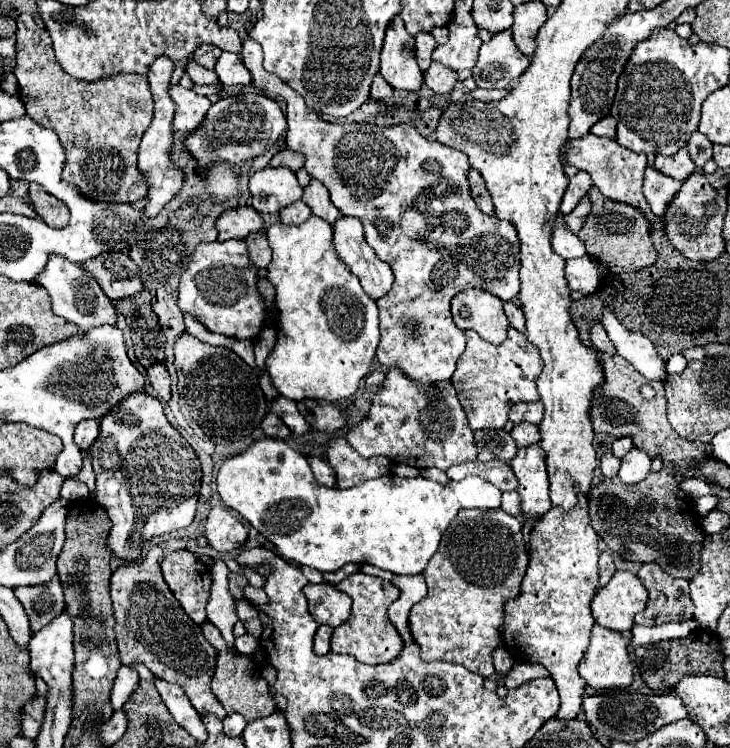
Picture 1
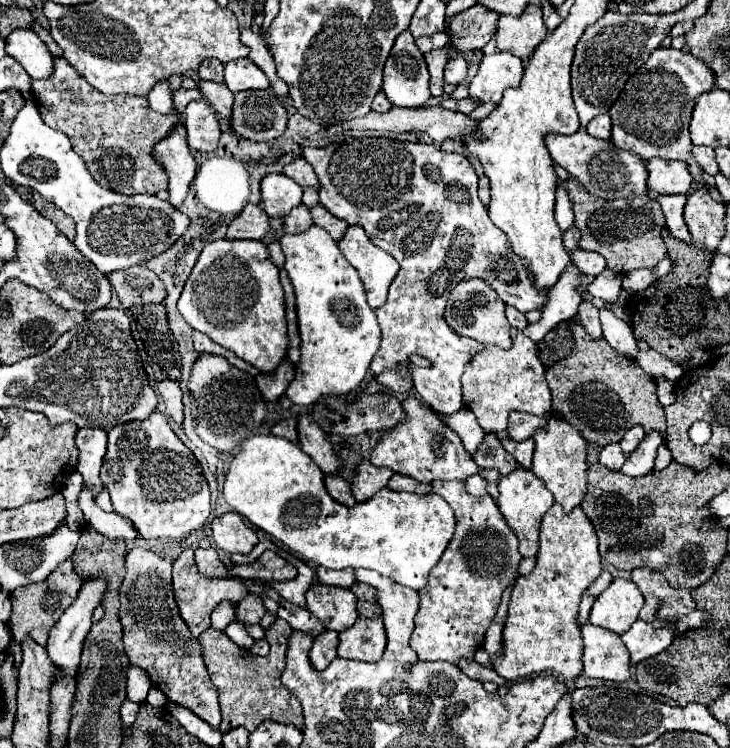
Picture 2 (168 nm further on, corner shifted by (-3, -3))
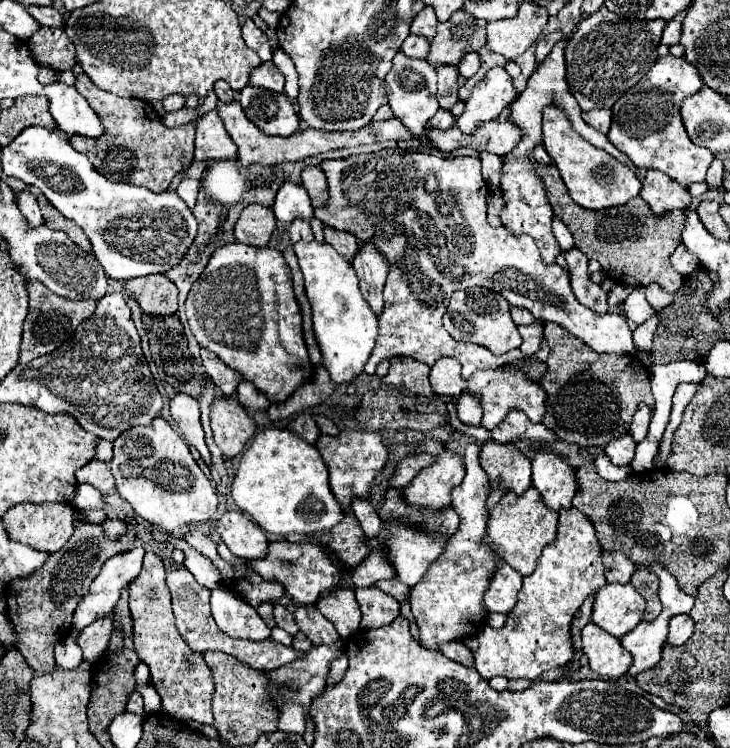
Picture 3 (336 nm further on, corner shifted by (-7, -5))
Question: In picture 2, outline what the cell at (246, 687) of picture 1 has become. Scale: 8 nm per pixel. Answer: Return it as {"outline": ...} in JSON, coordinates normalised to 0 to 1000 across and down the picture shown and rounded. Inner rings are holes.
{"outline":[[[386,826],[375,829],[363,846],[363,853],[371,864],[370,874],[364,880],[348,877],[337,872],[334,866],[326,866],[307,845],[299,845],[293,840],[285,840],[274,848],[271,856],[279,869],[279,885],[282,885],[285,901],[288,901],[290,914],[299,920],[301,952],[304,952],[301,979],[312,979],[315,973],[323,973],[323,971],[334,971],[345,979],[362,963],[403,968],[408,976],[414,976],[414,968],[416,968],[414,944],[392,920],[386,920],[386,912],[384,912],[386,882],[389,882],[392,856],[397,845],[400,840],[392,829]],[[400,933],[403,933],[403,944],[400,944]]]}

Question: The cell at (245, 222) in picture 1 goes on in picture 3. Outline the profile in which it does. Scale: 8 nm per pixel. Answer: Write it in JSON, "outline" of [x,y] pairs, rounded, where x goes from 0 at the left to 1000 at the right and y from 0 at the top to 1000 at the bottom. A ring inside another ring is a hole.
{"outline":[[[342,273],[332,281],[321,305],[321,316],[332,326],[359,332],[359,329],[367,329],[375,305],[378,305],[378,289],[373,278]]]}

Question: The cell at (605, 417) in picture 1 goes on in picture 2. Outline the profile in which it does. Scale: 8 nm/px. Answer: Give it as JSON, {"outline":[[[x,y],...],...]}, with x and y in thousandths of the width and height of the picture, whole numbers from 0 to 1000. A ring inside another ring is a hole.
{"outline":[[[784,428],[784,444],[786,444],[786,455],[789,463],[786,468],[767,484],[762,484],[759,489],[751,492],[751,516],[756,521],[756,545],[764,556],[770,556],[775,564],[781,564],[786,572],[792,572],[797,578],[797,583],[819,596],[833,596],[833,594],[844,594],[855,586],[858,575],[863,570],[879,570],[885,580],[890,578],[904,578],[912,594],[912,556],[910,556],[910,543],[901,535],[899,527],[899,508],[893,503],[888,503],[871,481],[863,479],[852,479],[847,476],[836,460],[830,460],[830,455],[814,455],[803,447],[803,441],[797,439],[797,433],[792,433],[789,428]]]}

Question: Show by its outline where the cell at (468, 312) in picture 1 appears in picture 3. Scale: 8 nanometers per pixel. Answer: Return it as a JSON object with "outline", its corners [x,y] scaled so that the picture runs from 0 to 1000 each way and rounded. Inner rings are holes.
{"outline":[[[658,382],[627,388],[619,393],[614,414],[608,420],[608,439],[622,455],[663,463],[674,473],[690,473],[701,465],[712,465],[715,460],[710,439],[699,425],[699,406],[682,390]]]}

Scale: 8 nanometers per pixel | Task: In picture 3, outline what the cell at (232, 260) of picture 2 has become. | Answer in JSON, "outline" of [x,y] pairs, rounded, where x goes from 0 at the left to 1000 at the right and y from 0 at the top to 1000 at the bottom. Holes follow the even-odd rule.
{"outline":[[[318,324],[299,332],[290,340],[277,372],[266,377],[255,398],[255,422],[271,460],[293,471],[310,489],[323,495],[332,508],[345,511],[351,521],[356,521],[373,540],[392,537],[405,519],[425,508],[430,497],[414,449],[414,422],[400,388],[397,358],[381,334],[345,332],[332,324]]]}

